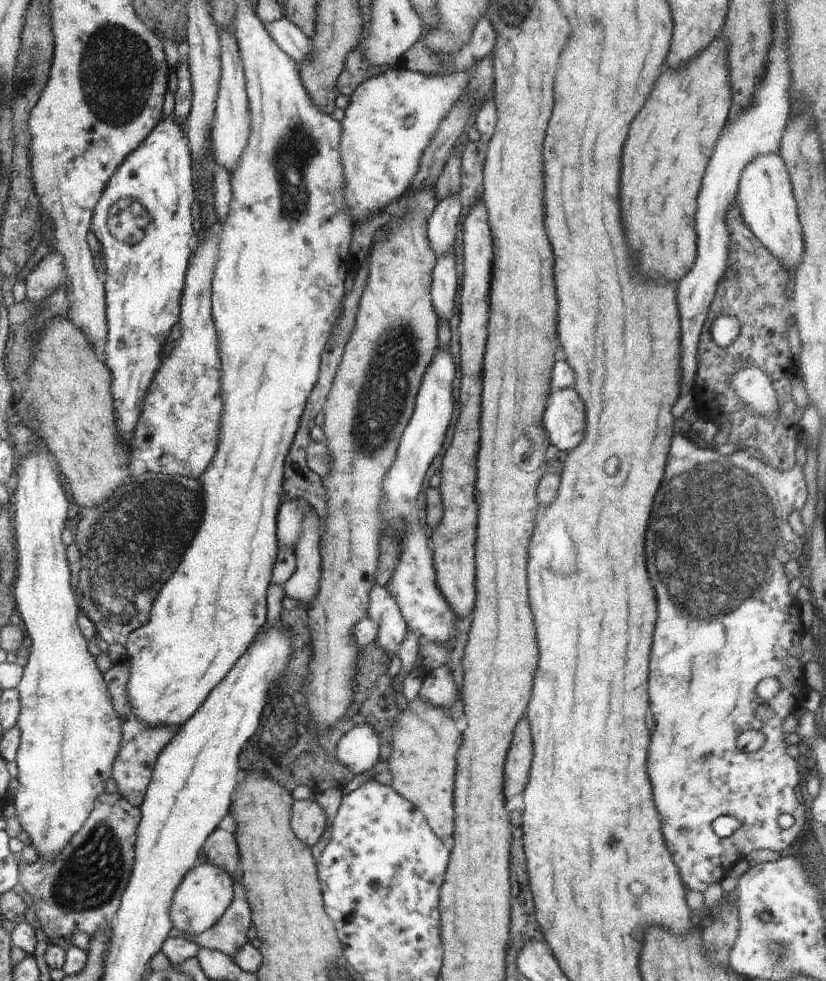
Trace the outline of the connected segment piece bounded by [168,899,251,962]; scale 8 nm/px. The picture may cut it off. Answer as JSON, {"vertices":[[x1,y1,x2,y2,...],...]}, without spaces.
{"vertices":[[233,899,226,912,217,920,212,928,201,935,188,938,172,927,169,938,182,937,195,942,200,947,217,950,226,954,235,962,239,949,245,946,248,928,251,924,250,905,241,899]]}

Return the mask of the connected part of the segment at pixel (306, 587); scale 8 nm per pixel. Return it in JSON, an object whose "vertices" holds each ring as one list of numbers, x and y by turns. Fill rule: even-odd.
{"vertices":[[308,504,305,505,309,510,305,517,305,531,293,550,297,567,283,588,286,595,295,601,303,602,308,608,319,592,321,581,321,554,319,553,321,536,317,514]]}

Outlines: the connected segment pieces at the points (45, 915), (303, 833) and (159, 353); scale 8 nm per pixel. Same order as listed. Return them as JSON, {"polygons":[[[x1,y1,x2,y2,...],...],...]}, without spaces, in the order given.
{"polygons":[[[112,793,100,795,96,798,96,802,92,812,88,815,88,818,84,821,82,825,82,832,78,831,73,837,72,840,65,846,60,855,56,859,48,859,47,857,38,857,36,862,33,864,27,864,26,862,20,860,19,862,19,882,25,888,25,894,28,894,28,897,32,898,33,906,35,908,36,918,38,918,41,924,41,930,46,934,48,940,52,942,56,938,69,938,75,932,85,932,89,934,91,938,101,932,108,931,113,921,117,918,117,910,121,903,122,893,126,890,128,886,131,872,133,871,133,864,135,861,135,842,136,842,136,831,138,823,141,819,141,810,138,806,131,805,129,801,125,799,120,793]],[[295,800,291,806,290,826,300,842,312,848,324,834,327,818,316,801]],[[173,114,162,118,140,147,126,158,109,180,94,211,94,232,103,253,109,315,109,339,104,356,113,375,116,424,121,440,132,440,149,386,166,353,167,338,179,322,185,276,193,256,193,204,197,198,196,176,184,127]]]}

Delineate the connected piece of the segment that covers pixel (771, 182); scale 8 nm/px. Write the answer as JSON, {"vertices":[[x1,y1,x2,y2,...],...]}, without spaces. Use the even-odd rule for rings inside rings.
{"vertices":[[772,153,751,160,741,172,736,202,752,234,788,272,802,262,804,240,791,178,784,164,779,154]]}

